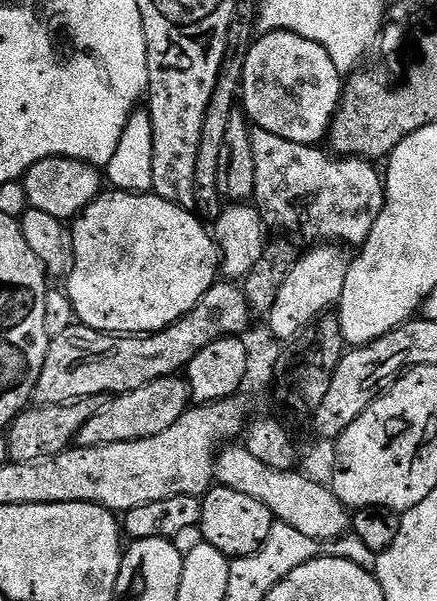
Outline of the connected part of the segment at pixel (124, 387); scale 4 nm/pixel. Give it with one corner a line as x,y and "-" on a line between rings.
236,284
212,285
187,315
158,333
118,335
100,333
74,323
67,331
51,338
39,383
33,392
37,405
63,405
83,397
130,393
155,379
163,379
188,370
191,359
211,343
224,337
244,334
249,325
249,301

